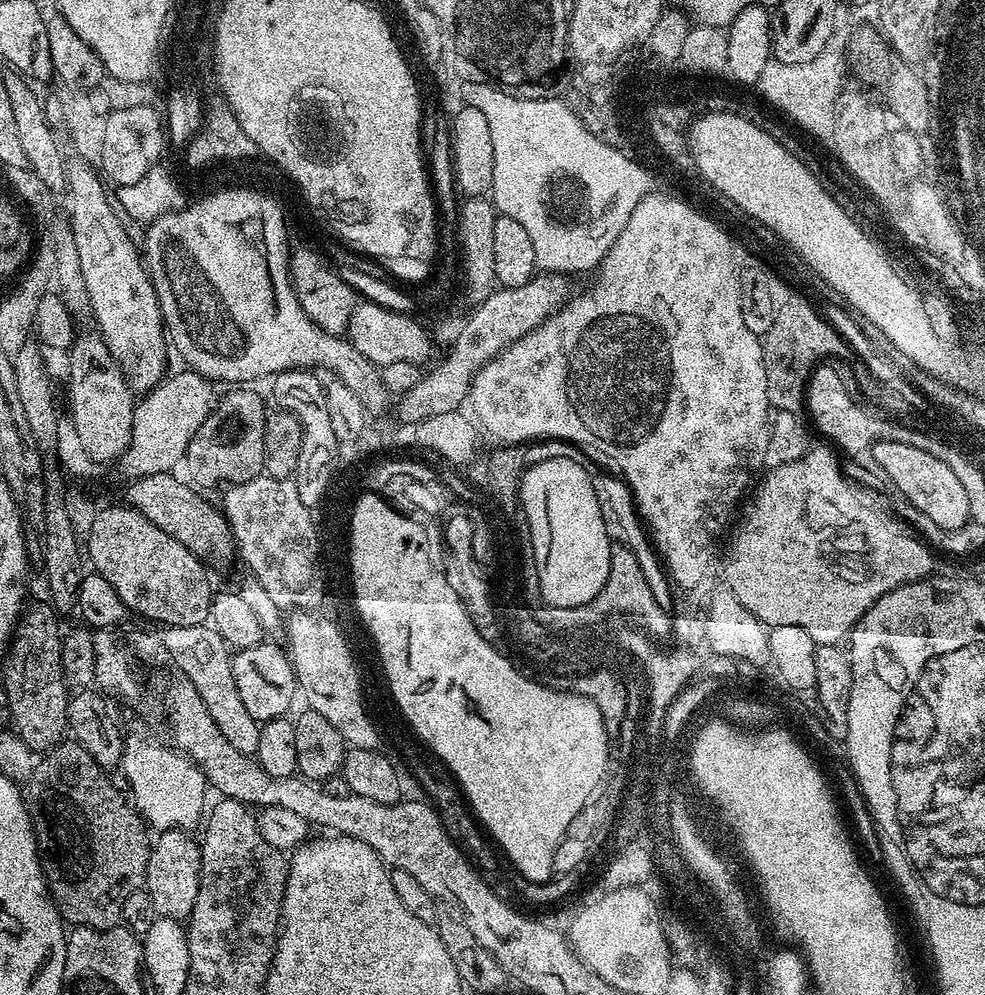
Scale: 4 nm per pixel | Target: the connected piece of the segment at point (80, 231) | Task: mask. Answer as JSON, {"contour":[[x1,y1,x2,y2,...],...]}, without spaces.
{"contour":[[73,159,66,169,66,195,68,194,66,216,71,221,74,246,78,246,78,262,82,262,82,278,86,282,86,294,90,294,91,319,95,327,100,329,100,336,106,342,112,357,116,359,117,366,128,377,129,388,145,394,152,391,169,371,170,344,166,339,164,316,160,312,156,291,152,280,148,277,148,269,144,266,141,249,126,234,121,213,117,209,117,213,112,209,112,204,108,201,108,192,104,189,105,181,98,175,97,169,77,159]]}

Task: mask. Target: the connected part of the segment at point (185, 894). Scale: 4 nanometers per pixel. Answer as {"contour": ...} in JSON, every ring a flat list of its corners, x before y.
{"contour":[[169,828,161,831,160,836,151,841,152,853,148,859,148,873,144,879,146,891,153,902,157,916,174,918,175,920,187,921,188,915,194,910,194,902,198,902,198,886,200,885,200,846,195,839,191,840,187,831,178,828]]}

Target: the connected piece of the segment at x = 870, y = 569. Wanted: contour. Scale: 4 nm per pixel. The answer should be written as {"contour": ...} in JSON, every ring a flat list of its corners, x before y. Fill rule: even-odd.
{"contour":[[809,447,798,462,776,464,763,473,764,481,751,489,750,499,743,505,744,517,728,544,728,561,726,558,722,564,723,583,750,614,769,626,802,626,818,646,840,644,874,602,890,590,931,577,934,555,912,527,880,501,878,493,847,480,836,461,837,453,823,447]]}

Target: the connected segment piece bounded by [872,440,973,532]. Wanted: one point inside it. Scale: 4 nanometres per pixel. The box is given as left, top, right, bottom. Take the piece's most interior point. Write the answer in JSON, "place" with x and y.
{"place":[925,481]}

